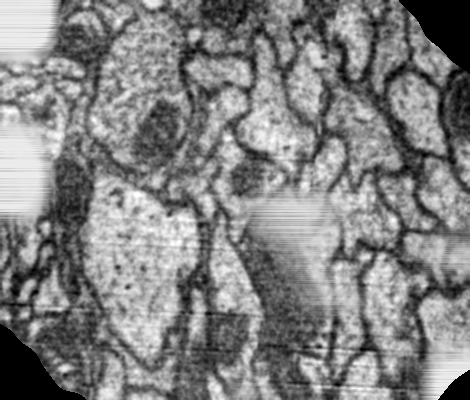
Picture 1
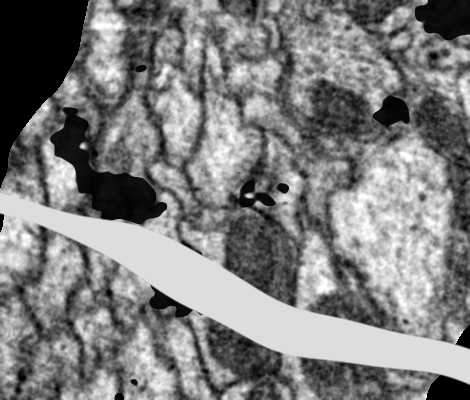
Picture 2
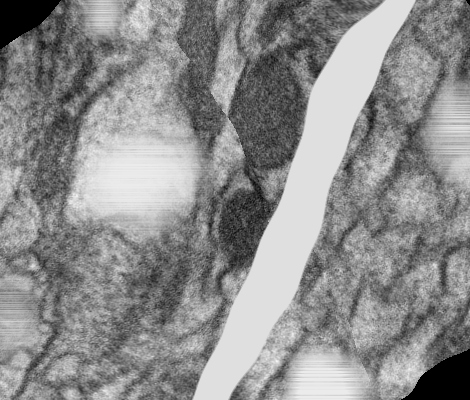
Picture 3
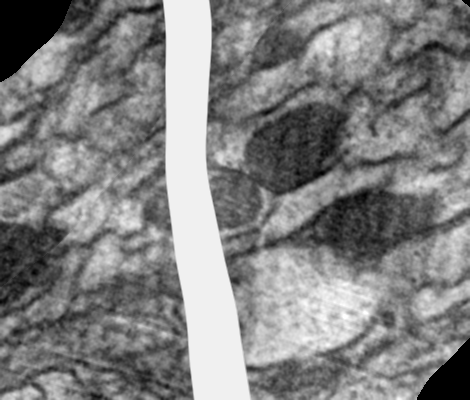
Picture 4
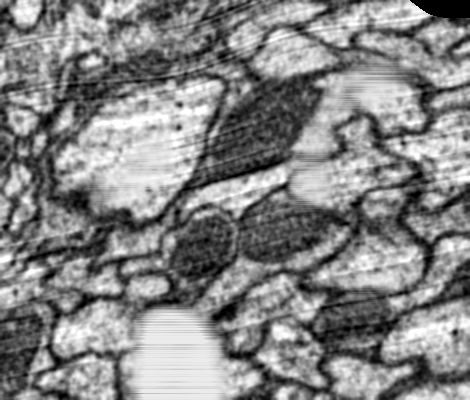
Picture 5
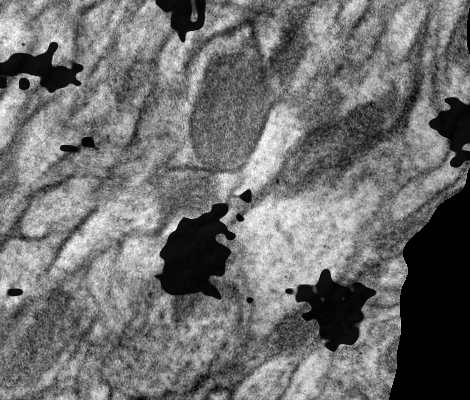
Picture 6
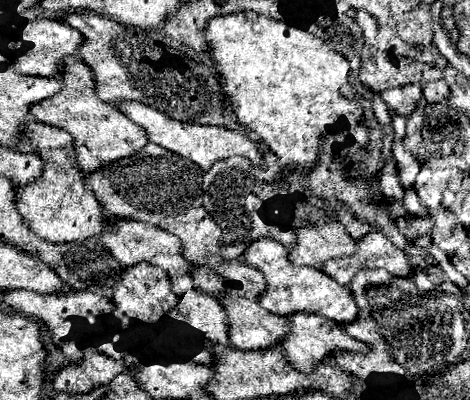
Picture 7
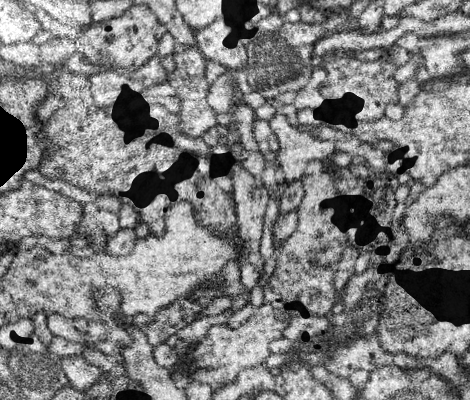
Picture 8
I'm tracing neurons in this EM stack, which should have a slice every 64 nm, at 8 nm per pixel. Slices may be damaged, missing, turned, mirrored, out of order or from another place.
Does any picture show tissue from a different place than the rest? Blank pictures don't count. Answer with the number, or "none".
8

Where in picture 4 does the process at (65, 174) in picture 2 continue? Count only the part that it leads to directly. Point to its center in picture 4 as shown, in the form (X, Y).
(45, 65)

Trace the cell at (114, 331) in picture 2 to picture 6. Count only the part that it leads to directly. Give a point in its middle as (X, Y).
(95, 21)

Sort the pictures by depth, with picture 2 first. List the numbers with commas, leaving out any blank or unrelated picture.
2, 1, 6, 3, 4, 7, 5

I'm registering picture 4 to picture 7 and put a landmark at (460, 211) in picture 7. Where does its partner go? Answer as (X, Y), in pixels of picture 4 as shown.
(14, 395)

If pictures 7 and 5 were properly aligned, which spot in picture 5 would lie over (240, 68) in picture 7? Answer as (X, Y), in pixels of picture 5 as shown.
(203, 125)

